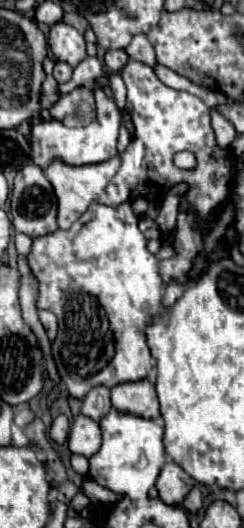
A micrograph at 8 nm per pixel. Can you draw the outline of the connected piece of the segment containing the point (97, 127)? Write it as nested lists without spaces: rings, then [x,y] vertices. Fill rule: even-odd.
[[[100,88],[96,90],[96,120],[90,122],[84,128],[68,128],[58,120],[52,122],[40,122],[38,126],[32,126],[32,160],[36,162],[36,166],[40,166],[42,170],[48,170],[48,166],[54,160],[62,160],[68,166],[84,166],[84,164],[98,164],[98,162],[106,162],[112,156],[116,156],[116,140],[118,140],[118,132],[120,132],[120,110],[114,104],[114,100],[110,100]]]

